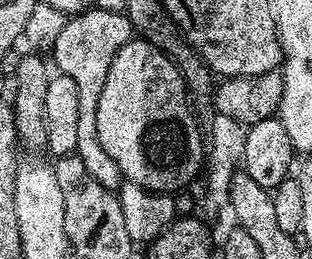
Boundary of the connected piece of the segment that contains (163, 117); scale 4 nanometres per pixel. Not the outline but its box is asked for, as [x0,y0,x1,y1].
[97,40,205,192]

